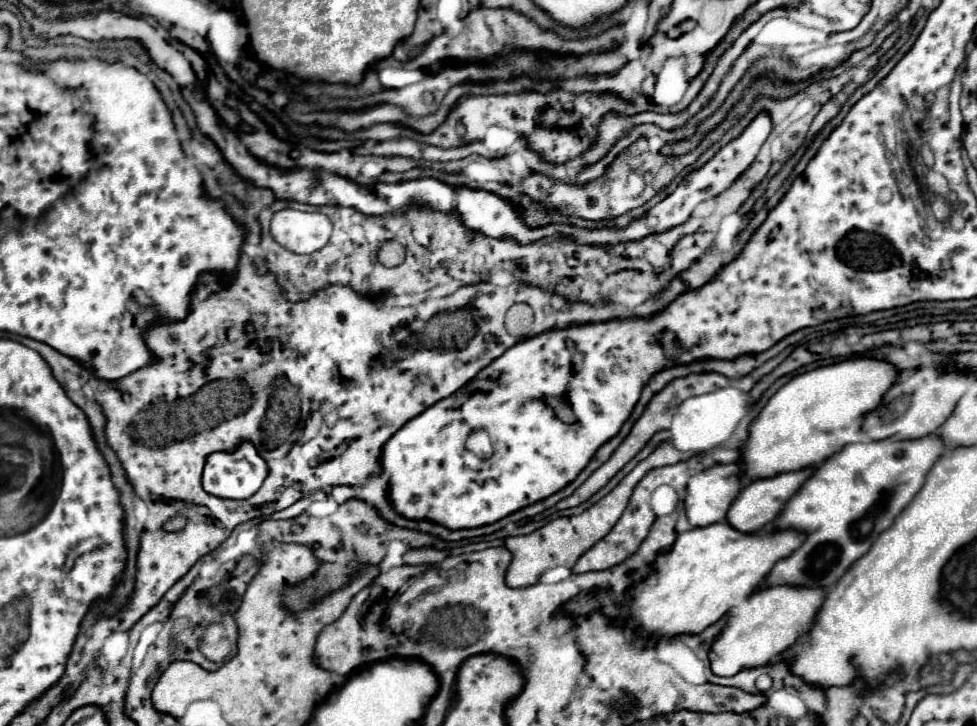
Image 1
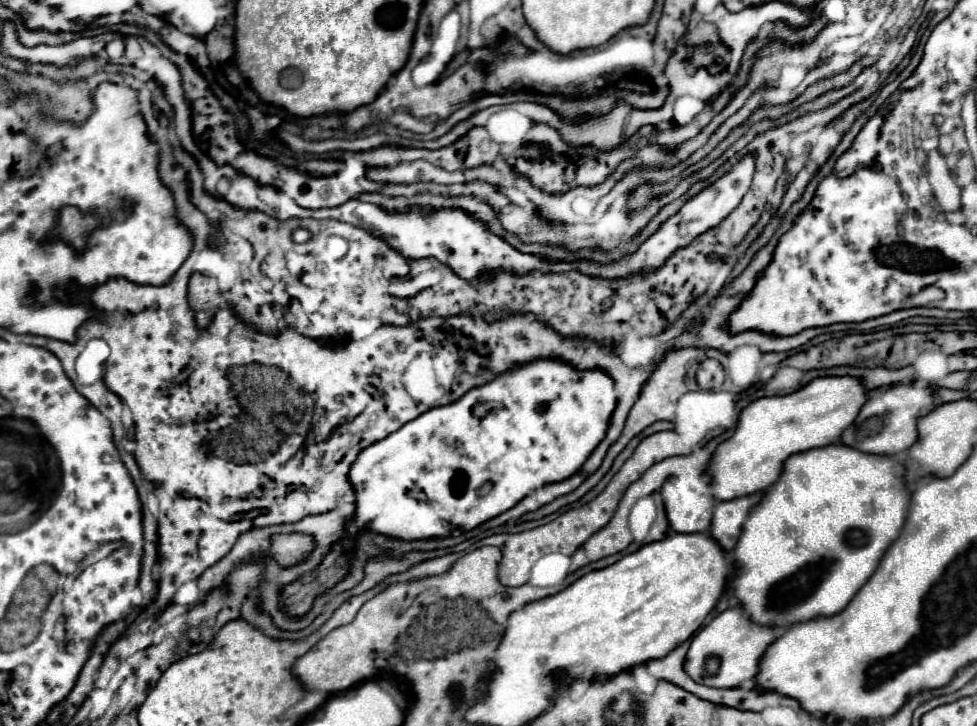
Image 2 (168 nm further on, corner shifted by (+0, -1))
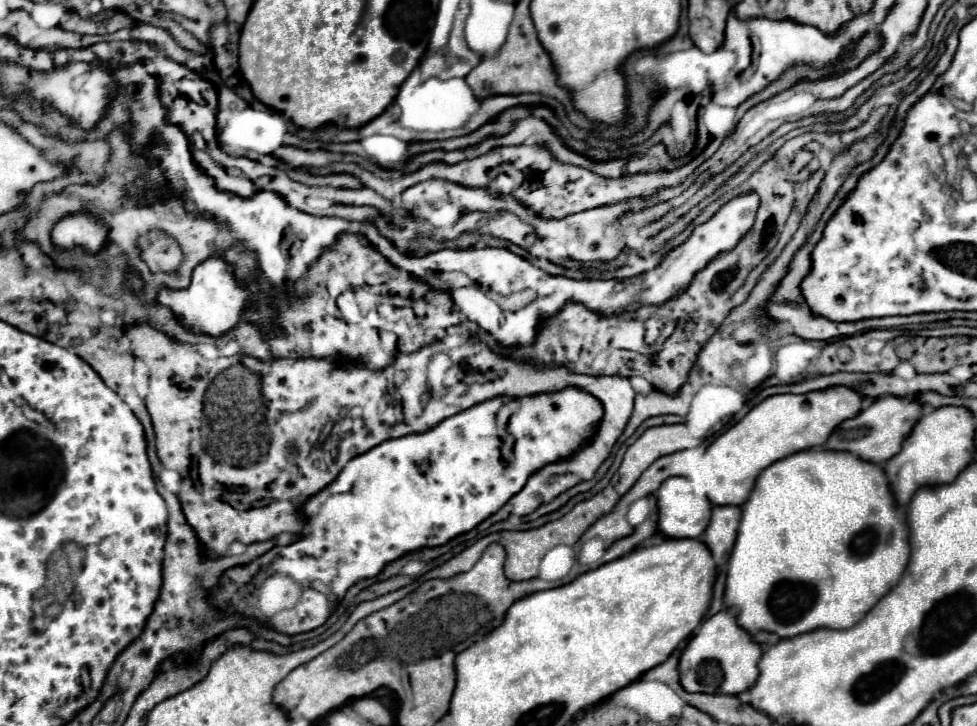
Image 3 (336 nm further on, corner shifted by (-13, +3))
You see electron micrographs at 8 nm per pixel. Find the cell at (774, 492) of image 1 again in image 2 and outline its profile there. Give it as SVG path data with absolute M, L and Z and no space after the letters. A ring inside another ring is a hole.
M761 492L717 504L711 520L711 536L723 546L725 552L733 552L735 542L739 542L743 522L759 498L763 498Z

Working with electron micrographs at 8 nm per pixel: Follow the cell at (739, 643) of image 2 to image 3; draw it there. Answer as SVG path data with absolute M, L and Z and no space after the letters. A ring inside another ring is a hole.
M722 610L706 618L694 636L688 640L680 654L678 672L680 684L686 692L704 692L704 694L742 694L758 678L756 662L760 660L760 644L752 642L750 634L736 626L736 614Z

